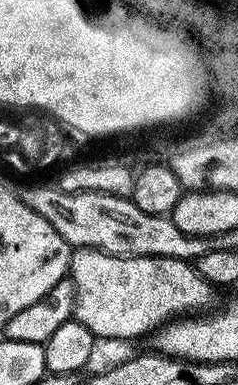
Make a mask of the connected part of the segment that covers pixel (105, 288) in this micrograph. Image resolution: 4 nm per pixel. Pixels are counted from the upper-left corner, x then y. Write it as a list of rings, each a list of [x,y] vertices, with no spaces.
[[[79,247],[71,254],[68,278],[76,289],[74,318],[99,340],[149,336],[179,317],[205,312],[216,295],[193,262],[164,256],[110,255],[93,247]]]

